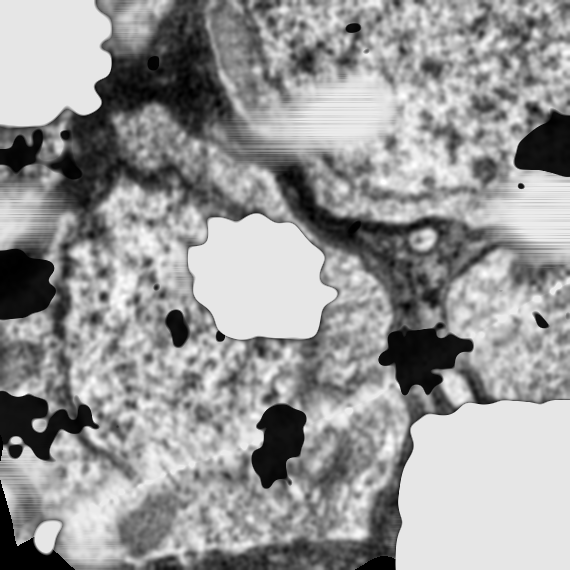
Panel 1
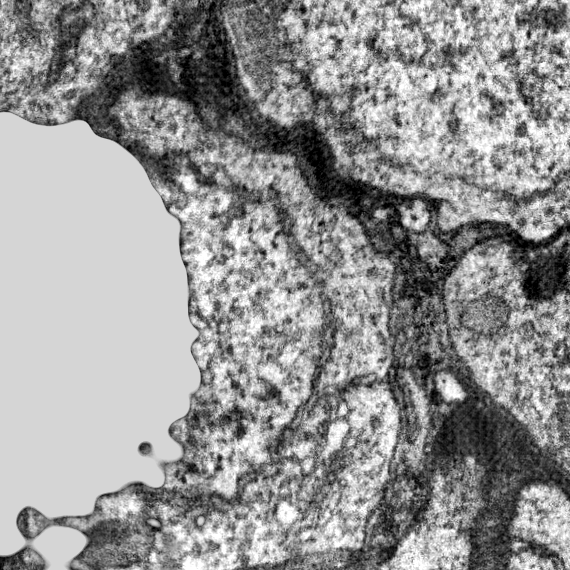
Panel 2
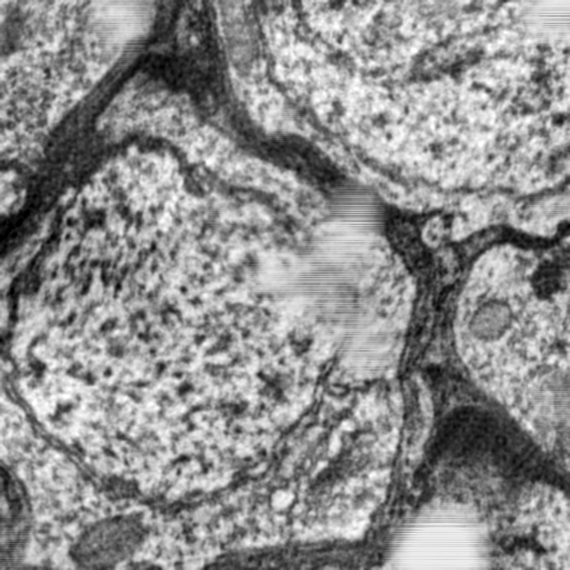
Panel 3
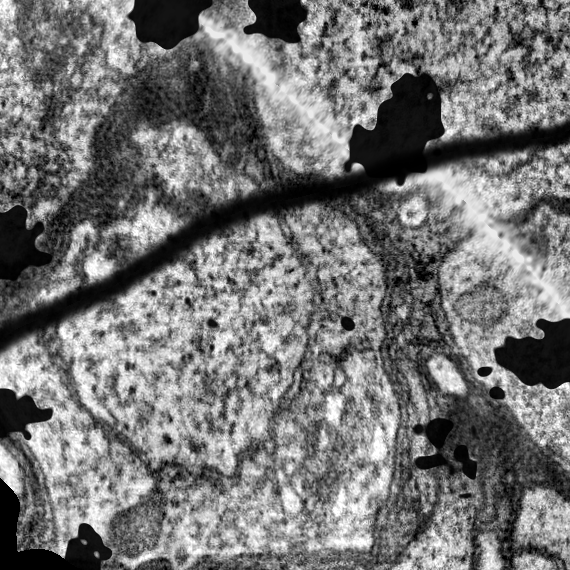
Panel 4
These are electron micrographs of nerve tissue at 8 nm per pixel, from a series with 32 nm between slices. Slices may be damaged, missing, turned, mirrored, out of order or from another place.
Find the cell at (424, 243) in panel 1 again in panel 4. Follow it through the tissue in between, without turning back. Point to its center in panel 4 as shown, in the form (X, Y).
(412, 213)

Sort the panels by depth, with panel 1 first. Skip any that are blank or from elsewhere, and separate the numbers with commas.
1, 4, 2, 3

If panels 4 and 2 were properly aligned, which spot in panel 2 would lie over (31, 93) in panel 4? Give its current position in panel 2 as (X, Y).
(27, 69)

